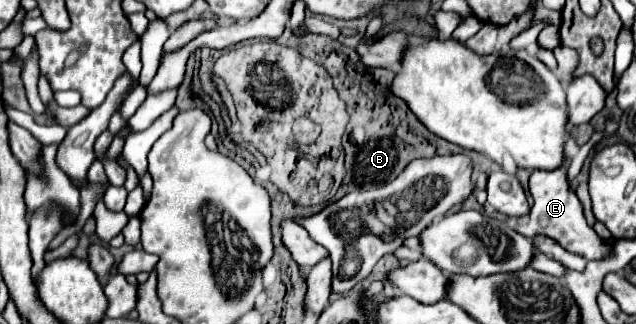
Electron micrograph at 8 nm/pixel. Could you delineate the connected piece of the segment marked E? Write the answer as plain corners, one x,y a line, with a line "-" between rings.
567,162
561,168
553,170
553,172
535,170
531,174
531,180
529,180
529,190
531,190
531,196
533,196
531,222
529,222
527,228
523,228
523,230
517,232
525,234
527,238
549,236
551,240
557,240
557,244
561,244
565,250
569,250
573,254
581,254
587,260
599,260
599,258
611,256
615,242
601,238
587,224
587,220
583,216
583,206
581,206
579,198
575,196
575,192
567,184
565,168
567,168

